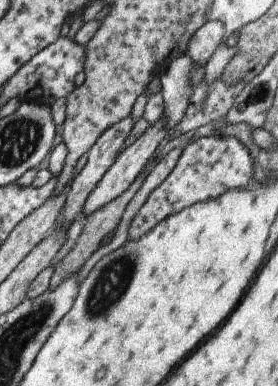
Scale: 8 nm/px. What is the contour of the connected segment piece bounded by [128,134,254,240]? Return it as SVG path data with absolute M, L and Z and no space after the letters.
M204 136L198 138L196 142L188 144L182 155L178 158L178 163L174 170L170 172L168 178L150 193L146 202L130 224L128 232L129 240L139 240L146 232L151 232L162 220L168 218L176 212L195 204L205 202L222 196L228 190L241 190L246 188L254 176L254 162L244 146L236 136Z

